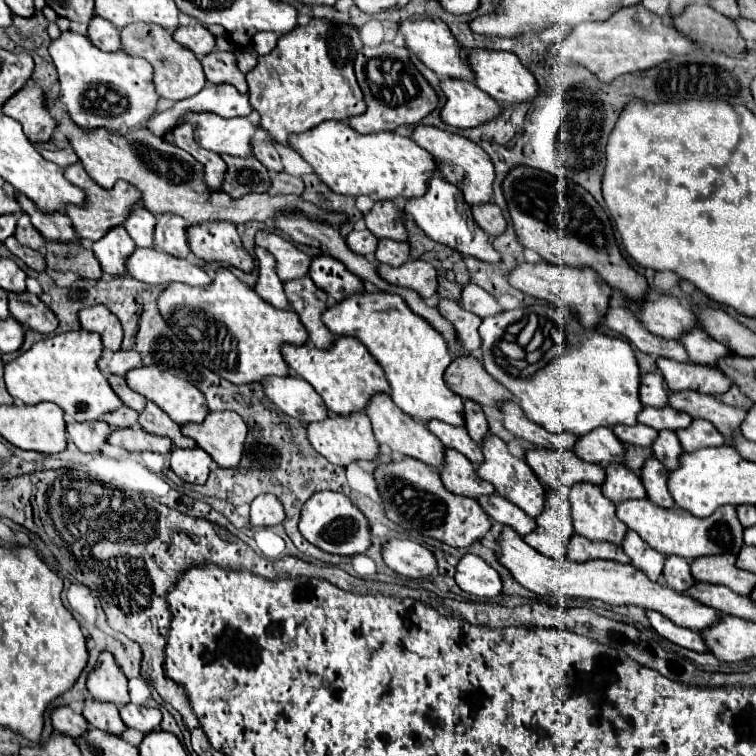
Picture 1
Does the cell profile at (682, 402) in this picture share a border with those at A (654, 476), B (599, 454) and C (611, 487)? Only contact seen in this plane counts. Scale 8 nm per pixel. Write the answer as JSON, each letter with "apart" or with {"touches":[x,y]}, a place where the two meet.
{"A":"apart","B":"apart","C":"apart"}

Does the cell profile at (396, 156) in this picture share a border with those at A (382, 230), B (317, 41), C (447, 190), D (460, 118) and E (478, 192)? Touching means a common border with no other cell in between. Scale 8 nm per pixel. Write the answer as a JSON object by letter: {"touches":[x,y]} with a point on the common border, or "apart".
{"A":{"touches":[383,200]},"B":{"touches":[313,127]},"C":{"touches":[424,190]},"D":"apart","E":{"touches":[426,151]}}

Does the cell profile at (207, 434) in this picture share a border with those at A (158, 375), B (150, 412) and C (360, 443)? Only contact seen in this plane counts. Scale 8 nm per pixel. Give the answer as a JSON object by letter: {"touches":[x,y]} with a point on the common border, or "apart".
{"A":{"touches":[196,422]},"B":{"touches":[188,436]},"C":"apart"}

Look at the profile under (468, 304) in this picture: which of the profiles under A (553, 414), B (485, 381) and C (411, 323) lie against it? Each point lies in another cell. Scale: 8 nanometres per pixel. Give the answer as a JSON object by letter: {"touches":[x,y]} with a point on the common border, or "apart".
{"A":{"touches":[492,314]},"B":"apart","C":"apart"}

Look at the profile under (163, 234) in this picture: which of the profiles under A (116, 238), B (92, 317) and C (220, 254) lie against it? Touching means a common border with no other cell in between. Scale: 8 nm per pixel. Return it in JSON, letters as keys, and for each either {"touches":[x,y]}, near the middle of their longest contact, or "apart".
{"A":"apart","B":"apart","C":{"touches":[187,241]}}

